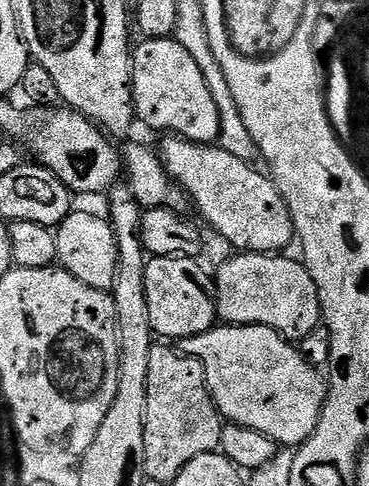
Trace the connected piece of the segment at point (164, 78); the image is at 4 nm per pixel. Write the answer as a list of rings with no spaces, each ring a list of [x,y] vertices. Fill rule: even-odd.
[[[176,38],[145,39],[131,51],[133,64],[133,109],[138,120],[170,136],[188,139],[190,143],[213,145],[221,133],[221,118],[207,89],[203,69],[195,65],[195,57],[179,45]]]

